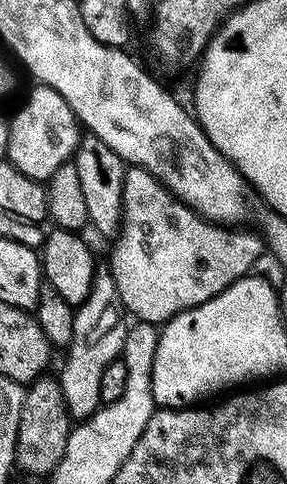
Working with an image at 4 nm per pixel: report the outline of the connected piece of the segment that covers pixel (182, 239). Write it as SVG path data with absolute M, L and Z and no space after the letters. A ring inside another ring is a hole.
M130 166L127 171L126 181L124 187L122 187L122 205L123 205L123 222L120 225L120 232L117 238L114 240L115 250L111 253L111 265L109 265L109 271L113 275L115 280L115 286L119 292L119 298L123 304L124 310L136 322L147 321L149 324L159 327L164 323L176 317L177 314L185 312L187 309L191 309L194 305L200 305L205 303L209 299L213 299L221 291L225 291L228 285L239 281L245 276L248 276L252 272L251 269L259 261L259 256L264 256L265 246L262 236L258 232L255 233L242 233L244 230L239 227L224 227L222 225L214 224L205 220L203 217L196 215L183 201L179 201L172 196L170 192L147 169L143 169L139 166Z

